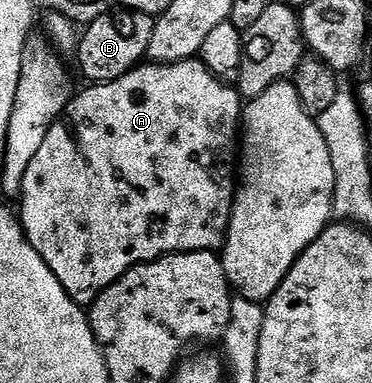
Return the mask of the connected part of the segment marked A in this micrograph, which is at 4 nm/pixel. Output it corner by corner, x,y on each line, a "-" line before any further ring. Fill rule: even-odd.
198,58
172,64
143,62
121,78
92,83
76,100
74,97
64,108
62,116
56,120
49,134
45,134
45,142
41,142
37,154
33,154
33,162
29,162
25,170
21,193
23,205
17,208
23,232
33,246
33,250
37,250
41,258
45,258
57,282
65,286
67,295
81,306
90,305
98,293
115,284
128,270
137,267
138,264
145,264
148,260
158,260
160,256
172,252
209,252
222,245
223,237
227,234
231,202
235,199
237,187
236,165
227,163
234,156
236,159
240,140
241,97
238,91
230,83
217,79

